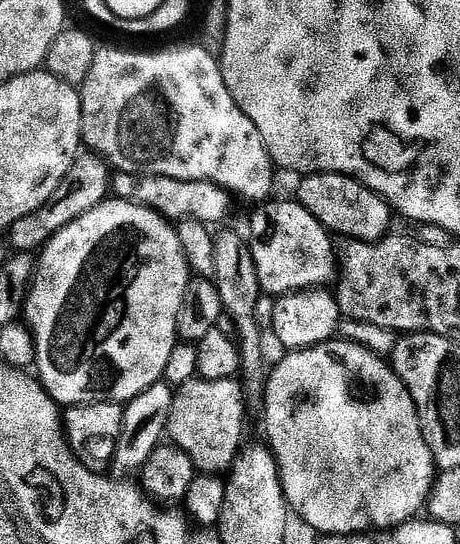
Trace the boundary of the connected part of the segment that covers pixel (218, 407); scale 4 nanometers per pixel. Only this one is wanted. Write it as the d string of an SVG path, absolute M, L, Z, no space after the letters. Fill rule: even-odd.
M193 379L175 390L166 433L172 436L171 444L184 451L201 474L224 475L242 452L244 409L246 398L239 380Z

